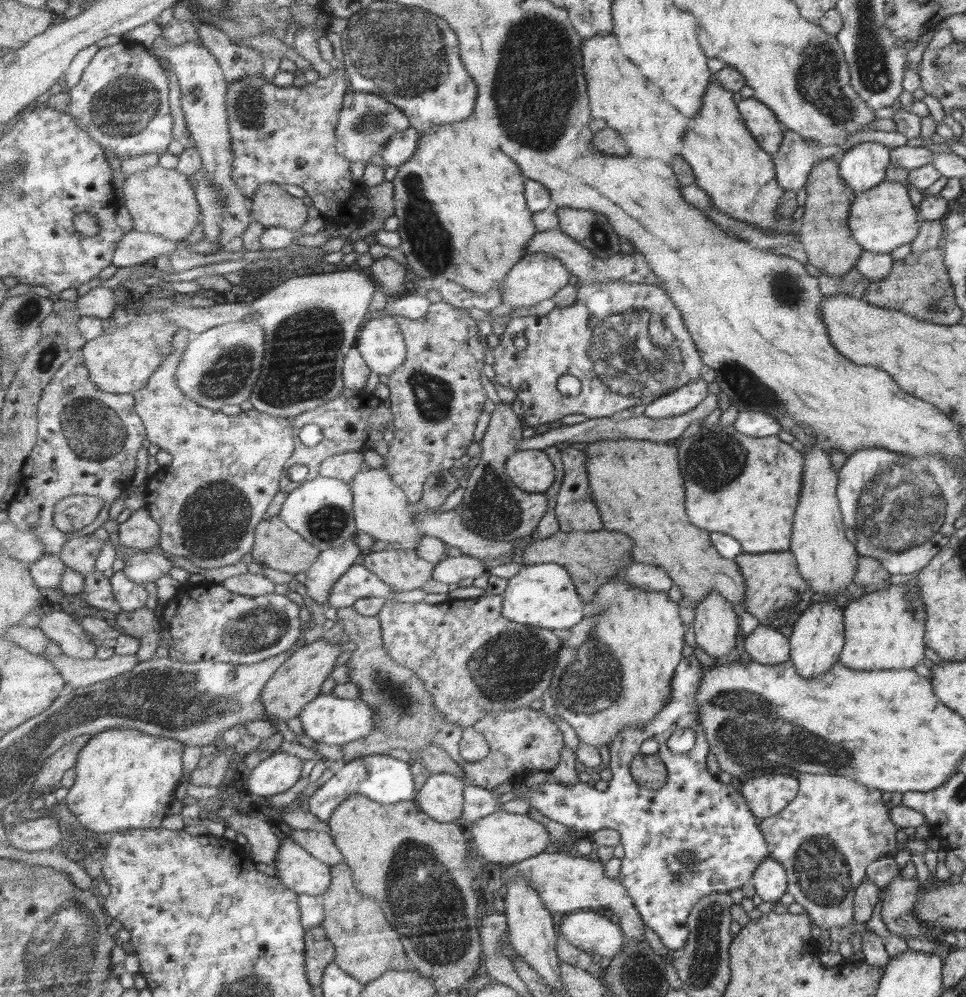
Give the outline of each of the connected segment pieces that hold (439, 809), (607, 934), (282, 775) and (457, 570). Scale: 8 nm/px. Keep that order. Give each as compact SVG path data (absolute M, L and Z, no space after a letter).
M437 773L427 778L416 794L415 801L423 812L435 820L452 823L463 814L464 790L467 785L465 777Z
M596 910L571 911L564 914L564 921L559 924L559 935L563 935L573 946L590 954L599 954L612 960L624 948L626 936L620 923L611 922L607 914L599 915Z
M278 751L273 753L251 771L248 778L250 792L266 798L287 792L299 782L303 774L303 763L300 756Z
M459 555L447 557L435 565L433 579L444 582L447 585L454 582L461 582L466 578L479 578L483 576L489 578L492 568L485 568L483 561L477 557L465 557Z

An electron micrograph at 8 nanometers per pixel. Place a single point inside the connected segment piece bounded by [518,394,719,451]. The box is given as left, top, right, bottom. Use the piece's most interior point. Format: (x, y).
(642, 427)

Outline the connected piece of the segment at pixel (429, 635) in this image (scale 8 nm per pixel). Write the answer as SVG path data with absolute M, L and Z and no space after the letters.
M484 594L470 599L450 599L440 604L399 604L388 598L378 616L382 625L382 638L393 660L409 668L425 683L427 692L434 697L437 708L448 721L463 728L473 727L489 713L517 710L531 706L533 700L549 692L553 674L561 658L563 642L555 632L520 624L503 616L504 596Z

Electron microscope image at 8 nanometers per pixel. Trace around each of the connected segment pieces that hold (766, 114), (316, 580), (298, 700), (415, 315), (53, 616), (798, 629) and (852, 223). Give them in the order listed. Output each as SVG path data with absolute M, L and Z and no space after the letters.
M739 97L737 105L751 137L767 155L774 156L781 145L782 125L762 102L753 97Z
M355 535L339 548L322 550L313 566L305 572L307 582L304 586L307 595L318 605L328 607L335 583L358 563L364 554L355 544Z
M323 637L293 653L261 693L268 721L274 724L275 719L286 722L289 718L297 718L306 704L320 696L321 686L325 684L327 678L331 677L331 672L337 666L339 656L341 656L339 645L331 644Z
M420 290L414 294L403 296L396 301L389 301L383 310L369 311L366 314L364 322L381 318L388 313L404 316L411 320L421 319L427 317L431 305L431 301L429 301L426 295Z
M58 607L46 615L43 614L37 627L55 641L67 656L77 659L96 658L98 648L93 644L96 638L83 629L79 620L74 620L73 616Z
M829 601L810 604L795 620L793 632L788 638L789 664L797 676L809 680L823 676L833 664L838 663L838 657L844 644L844 627L842 612Z
M887 179L867 192L854 194L846 220L853 240L863 251L874 253L889 253L906 242L910 244L921 222L909 200L906 187Z

